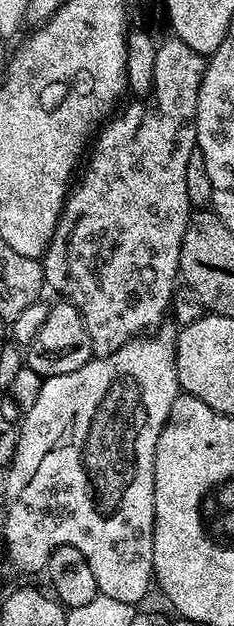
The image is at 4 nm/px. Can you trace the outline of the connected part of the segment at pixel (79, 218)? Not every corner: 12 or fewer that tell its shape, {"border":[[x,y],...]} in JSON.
{"border":[[206,56],[96,132],[43,256],[98,359],[179,283]]}

